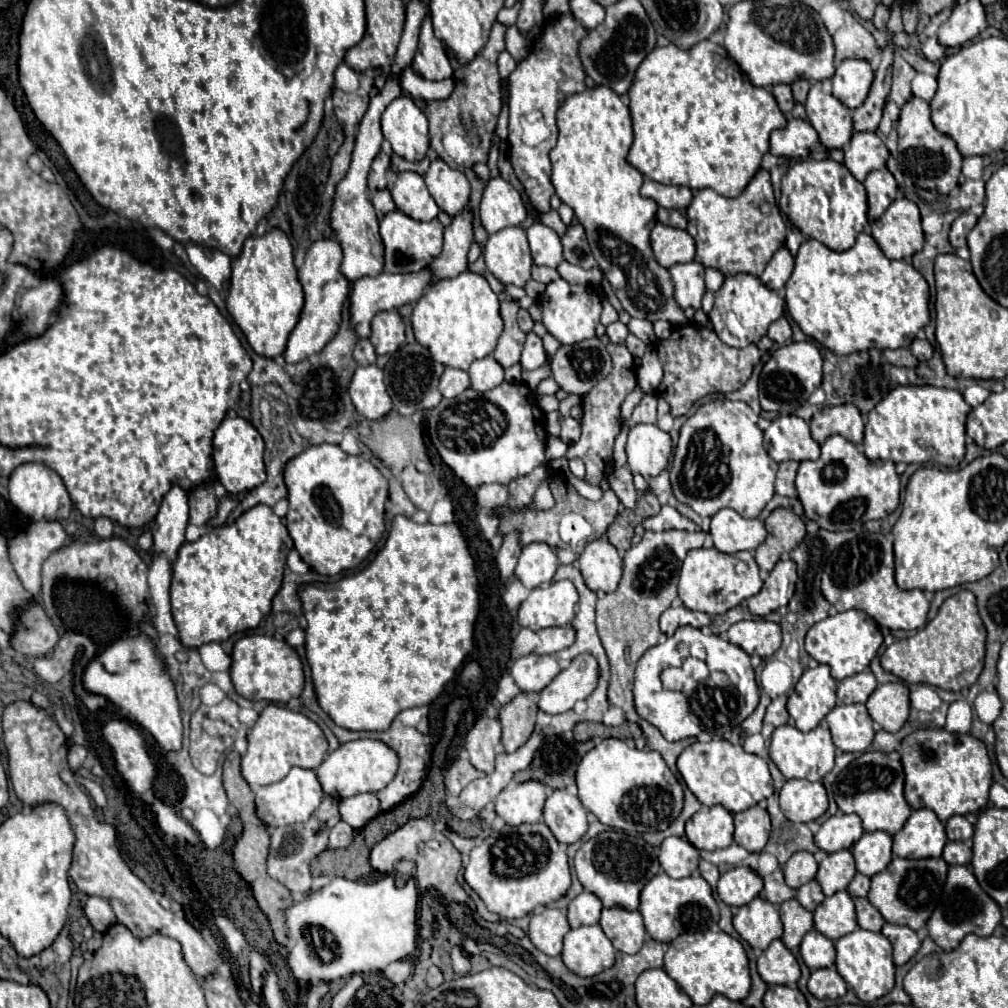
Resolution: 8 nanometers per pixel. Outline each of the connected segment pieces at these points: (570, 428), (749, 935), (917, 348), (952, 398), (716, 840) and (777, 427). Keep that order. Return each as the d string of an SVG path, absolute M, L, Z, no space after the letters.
M568 417L568 419L562 419L560 421L560 439L564 441L564 443L568 443L568 445L572 445L572 443L576 443L578 441L578 437L580 437L580 423L576 421L576 419L572 419L572 417Z
M756 897L752 903L738 909L734 915L734 929L754 949L766 949L770 941L782 937L780 913L768 901Z
M914 339L910 349L918 361L928 361L932 357L932 345L926 339Z
M896 387L870 413L864 429L864 455L870 461L904 461L904 463L938 463L958 467L964 459L966 415L970 405L960 391L942 387Z
M722 805L702 807L686 821L686 837L696 849L716 851L732 843L732 813Z
M796 415L778 417L764 431L764 447L774 461L816 461L820 445L810 437L810 427Z

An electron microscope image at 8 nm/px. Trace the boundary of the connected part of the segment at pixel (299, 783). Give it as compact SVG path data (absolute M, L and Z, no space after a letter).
M294 767L294 769L290 769L290 773L282 781L272 783L272 785L264 785L256 791L256 813L258 813L260 821L268 827L308 821L310 815L314 813L314 809L318 809L322 797L324 797L324 793L322 793L316 773L308 771L308 769Z

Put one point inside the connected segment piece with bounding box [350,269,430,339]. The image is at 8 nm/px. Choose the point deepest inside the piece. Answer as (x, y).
(370, 295)

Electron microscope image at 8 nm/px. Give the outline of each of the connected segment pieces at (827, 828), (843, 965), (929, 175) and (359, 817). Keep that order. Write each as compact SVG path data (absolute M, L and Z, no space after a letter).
M838 811L820 825L820 831L814 835L814 843L826 853L836 853L840 849L850 849L862 837L862 833L864 829L858 815Z
M856 929L836 941L836 969L846 977L846 983L854 989L856 997L864 1003L880 999L894 989L894 963L892 945L882 933Z
M910 97L902 105L896 133L898 133L898 155L896 155L896 159L902 165L904 173L910 175L914 185L922 187L922 189L932 189L932 191L936 189L938 193L948 195L952 191L952 187L958 185L962 155L960 155L956 143L950 137L938 133L936 127L932 125L930 105L918 97Z
M360 793L340 801L340 815L342 821L352 825L354 829L364 827L370 819L380 813L380 801L374 793Z

